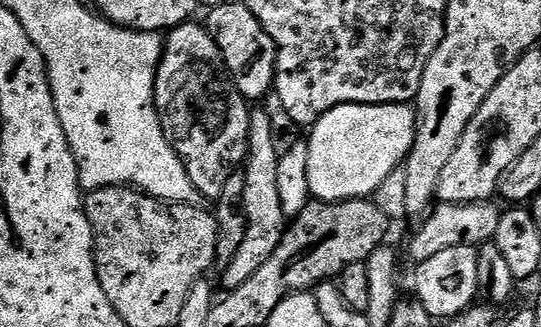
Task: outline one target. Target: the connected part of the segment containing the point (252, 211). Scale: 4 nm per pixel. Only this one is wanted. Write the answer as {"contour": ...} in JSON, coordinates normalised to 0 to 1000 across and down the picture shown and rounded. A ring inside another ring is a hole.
{"contour":[[[471,330],[462,352],[462,453],[451,495],[451,743],[444,743],[429,804],[409,826],[412,887],[434,884],[466,853],[466,841],[495,804],[503,768],[518,755],[518,731],[527,719],[532,685],[532,639],[518,609],[518,572],[510,572],[510,523],[518,523],[518,453],[506,434],[506,370],[488,336]]]}

